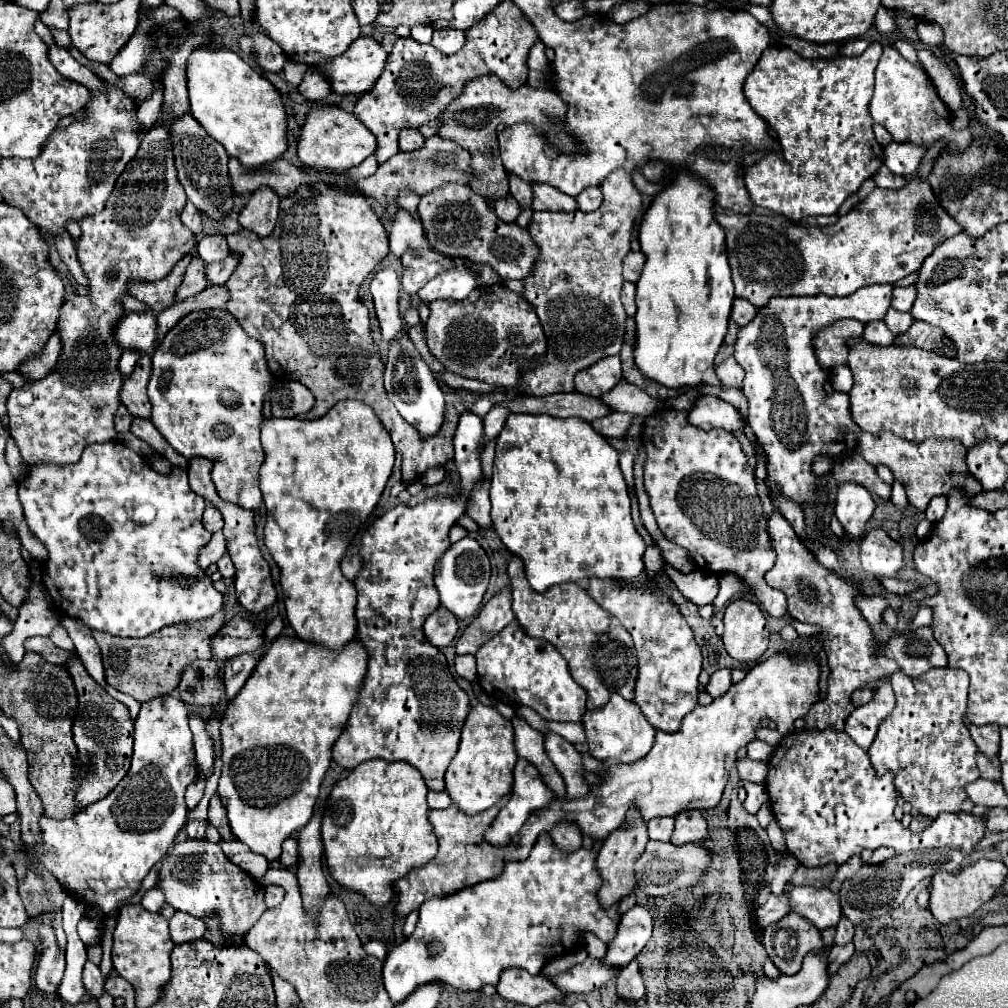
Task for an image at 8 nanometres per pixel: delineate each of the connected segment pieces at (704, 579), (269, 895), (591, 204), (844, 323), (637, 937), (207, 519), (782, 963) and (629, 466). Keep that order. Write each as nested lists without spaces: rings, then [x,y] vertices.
[[[669,569],[667,577],[671,579],[671,583],[681,591],[681,595],[687,601],[695,603],[697,607],[713,605],[717,591],[719,591],[719,583],[717,583],[717,577],[713,573],[693,571],[689,575],[683,575],[675,569]]]
[[[277,885],[265,887],[265,905],[267,905],[267,909],[277,907],[277,905],[283,901],[283,897],[285,897],[283,887],[277,887]]]
[[[587,187],[583,189],[577,197],[575,197],[577,205],[581,211],[595,211],[601,201],[603,201],[603,195],[601,195],[601,189],[599,187]]]
[[[839,319],[815,333],[813,349],[815,357],[823,371],[831,371],[837,365],[847,365],[849,357],[849,341],[861,339],[865,331],[865,323],[857,319]]]
[[[635,905],[627,913],[623,913],[615,939],[607,945],[607,965],[625,967],[651,939],[653,917],[645,905]]]
[[[207,507],[205,509],[205,513],[203,513],[203,527],[209,533],[215,533],[215,531],[223,529],[223,517],[221,517],[221,513],[215,507]]]
[[[787,913],[781,921],[765,927],[763,945],[769,959],[783,975],[795,975],[805,955],[823,951],[821,931],[795,913]]]
[[[621,451],[619,453],[619,463],[621,463],[621,471],[627,479],[627,485],[633,487],[633,453],[629,451]]]

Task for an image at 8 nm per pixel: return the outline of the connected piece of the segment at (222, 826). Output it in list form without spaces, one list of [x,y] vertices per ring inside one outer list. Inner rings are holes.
[[[215,793],[215,795],[211,797],[211,801],[209,801],[209,823],[221,833],[221,837],[223,837],[225,841],[231,841],[231,839],[233,839],[231,827],[227,825],[227,811],[223,809],[217,793]]]

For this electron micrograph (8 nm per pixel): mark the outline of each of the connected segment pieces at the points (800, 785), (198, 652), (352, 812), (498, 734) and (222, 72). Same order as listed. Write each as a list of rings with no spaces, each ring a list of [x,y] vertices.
[[[803,729],[787,735],[771,755],[765,787],[787,847],[805,867],[825,867],[827,863],[843,865],[843,861],[847,861],[851,855],[859,855],[865,849],[873,851],[877,847],[889,847],[897,853],[949,847],[971,855],[987,831],[983,817],[971,813],[941,813],[931,827],[927,827],[919,835],[913,835],[893,817],[897,791],[891,781],[891,773],[877,777],[871,767],[869,755],[859,749],[859,745],[855,745],[855,741],[851,741],[845,731],[835,729]]]
[[[223,613],[207,621],[193,621],[187,625],[171,625],[143,639],[123,639],[105,633],[93,633],[101,647],[105,679],[115,689],[131,695],[137,701],[149,701],[151,697],[163,697],[179,685],[179,677],[187,665],[197,659],[211,659],[209,637],[223,627]]]
[[[381,759],[365,761],[357,765],[345,779],[339,779],[323,809],[323,823],[321,823],[321,839],[325,847],[325,859],[333,879],[341,885],[363,893],[375,907],[385,905],[393,889],[389,883],[395,879],[405,877],[413,867],[419,867],[437,853],[437,837],[429,823],[429,805],[427,805],[427,785],[423,783],[421,773],[413,765],[407,763],[387,763]]]
[[[477,703],[461,729],[459,749],[445,773],[445,785],[451,801],[465,815],[477,815],[497,805],[513,787],[513,765],[517,751],[513,745],[513,725],[497,709]]]
[[[227,49],[193,51],[187,63],[187,87],[191,115],[245,169],[271,165],[287,151],[287,111],[281,95],[239,55]]]

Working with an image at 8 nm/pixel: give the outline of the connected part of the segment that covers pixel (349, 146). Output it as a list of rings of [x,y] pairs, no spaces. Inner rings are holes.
[[[317,107],[307,113],[297,151],[301,163],[307,167],[343,173],[373,155],[377,151],[377,139],[367,127],[361,125],[361,121],[353,113],[347,113],[339,107]]]

